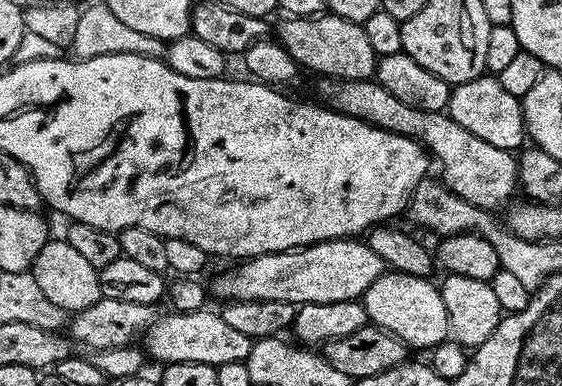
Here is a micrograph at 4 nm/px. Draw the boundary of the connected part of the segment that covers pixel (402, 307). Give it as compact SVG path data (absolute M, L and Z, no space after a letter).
M388 270L368 289L364 303L369 323L391 332L411 349L429 350L450 336L450 323L441 287L424 277L425 275L413 272Z

